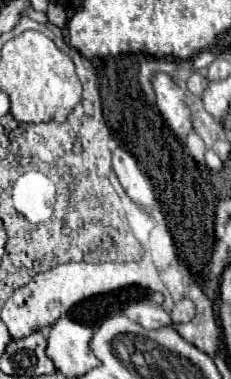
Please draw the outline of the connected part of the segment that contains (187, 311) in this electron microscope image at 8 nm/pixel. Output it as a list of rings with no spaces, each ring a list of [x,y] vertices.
[[[188,298],[180,300],[180,302],[172,308],[172,312],[170,312],[170,316],[172,316],[172,322],[174,322],[174,324],[186,324],[186,322],[190,322],[190,320],[194,318],[194,314],[196,314],[194,302],[192,302],[192,300],[188,300]]]

